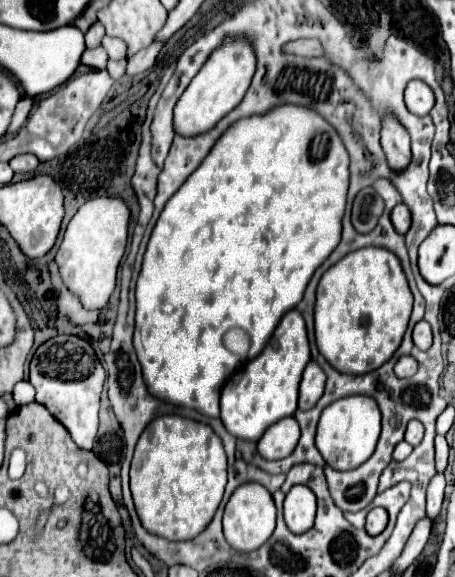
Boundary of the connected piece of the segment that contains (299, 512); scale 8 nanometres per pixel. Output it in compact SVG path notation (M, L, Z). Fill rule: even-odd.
M294 486L284 500L284 520L294 534L304 534L314 526L316 496L306 486Z

